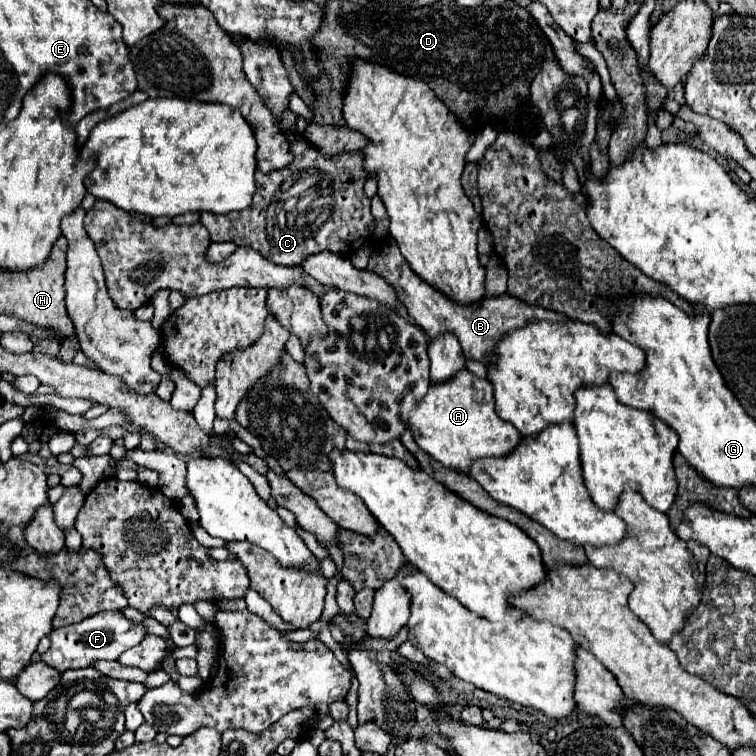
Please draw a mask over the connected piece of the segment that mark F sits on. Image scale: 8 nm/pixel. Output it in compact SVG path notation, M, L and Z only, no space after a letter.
M122 612L94 614L92 618L86 618L84 622L52 630L52 634L48 636L50 648L42 654L42 660L48 666L54 666L58 672L66 672L70 668L86 668L94 660L118 660L124 650L142 642L146 634L148 632L142 624L134 624Z

